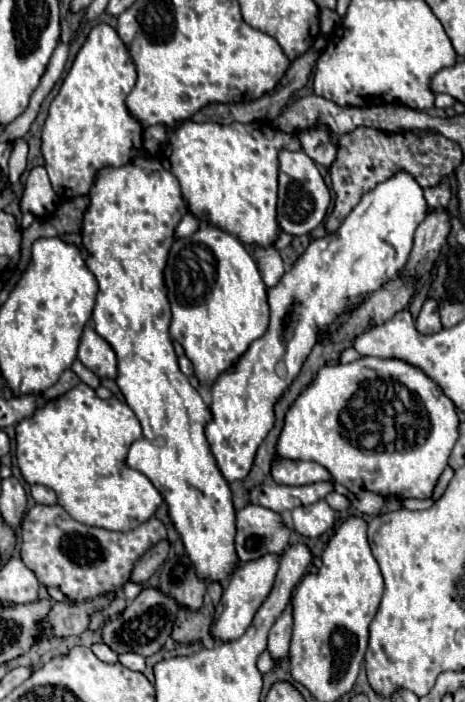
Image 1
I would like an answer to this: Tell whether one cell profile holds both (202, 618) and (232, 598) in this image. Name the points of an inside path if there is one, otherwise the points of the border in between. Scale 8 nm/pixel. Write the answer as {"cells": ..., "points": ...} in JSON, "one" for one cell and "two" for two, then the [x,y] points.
{"cells":"two","points":[[215,640],[212,637],[212,634],[210,633],[210,629],[214,620],[216,605],[218,604],[218,601],[224,592],[224,584]]}

